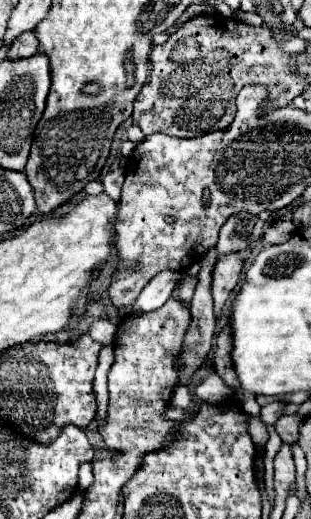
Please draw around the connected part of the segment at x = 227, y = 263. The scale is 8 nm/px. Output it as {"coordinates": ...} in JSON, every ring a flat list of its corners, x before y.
{"coordinates":[[228,254,220,258,212,274,212,298,214,298,214,316,220,318,226,300,230,300,234,288,240,282,244,260,238,254]]}

